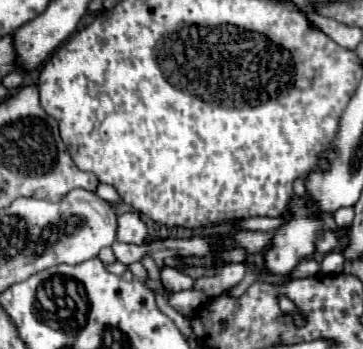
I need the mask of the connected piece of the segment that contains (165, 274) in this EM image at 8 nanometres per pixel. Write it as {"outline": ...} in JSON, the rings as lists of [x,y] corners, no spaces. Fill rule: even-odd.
{"outline":[[[165,266],[161,270],[161,282],[163,282],[165,290],[169,290],[169,292],[181,292],[181,290],[193,288],[193,280],[189,276],[185,276],[179,270],[169,268],[169,266]]]}

